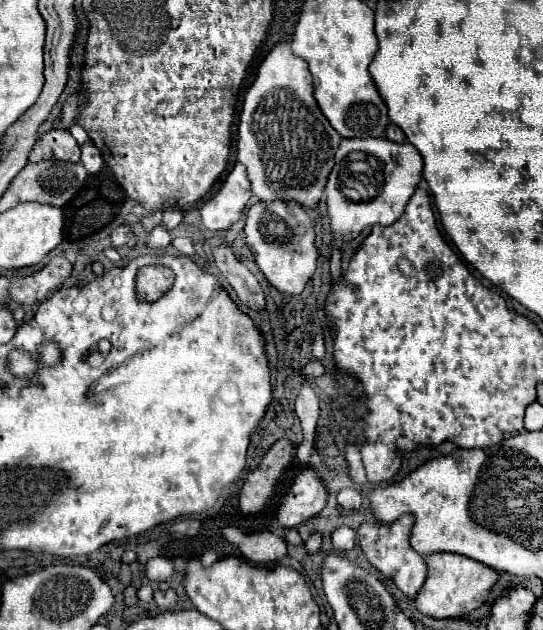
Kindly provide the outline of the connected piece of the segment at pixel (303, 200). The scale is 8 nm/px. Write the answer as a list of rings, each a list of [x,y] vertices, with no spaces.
[[[278,43],[244,97],[238,123],[238,161],[246,165],[252,191],[264,203],[282,199],[294,201],[302,209],[314,209],[322,197],[342,137],[322,115],[312,91],[306,61],[292,55],[290,43]]]

